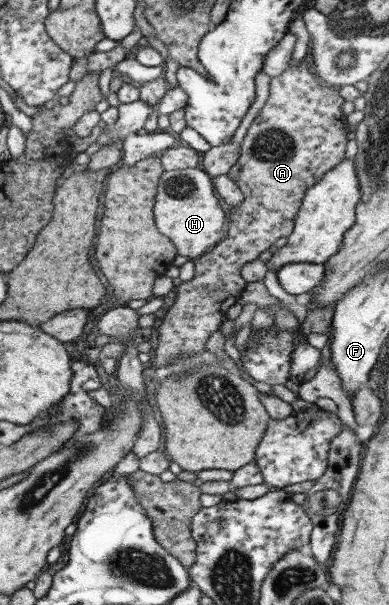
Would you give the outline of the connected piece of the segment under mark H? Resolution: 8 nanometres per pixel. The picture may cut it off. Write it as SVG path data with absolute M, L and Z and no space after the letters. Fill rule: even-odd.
M200 166L164 171L158 179L153 220L160 234L174 246L178 256L192 261L212 249L224 236L226 209L215 194L211 176Z

